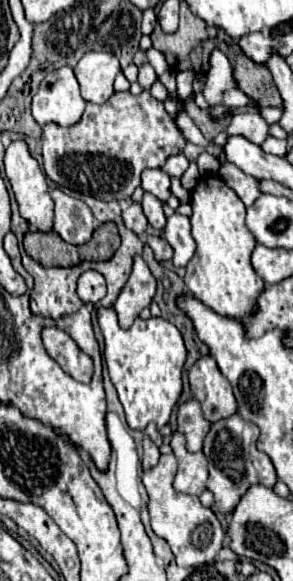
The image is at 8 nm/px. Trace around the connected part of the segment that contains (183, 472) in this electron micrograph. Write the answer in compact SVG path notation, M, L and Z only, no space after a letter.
M180 432L172 434L172 452L178 460L178 474L174 480L174 488L184 494L200 496L206 488L206 478L208 478L208 460L202 452L188 452L186 450L186 440Z

